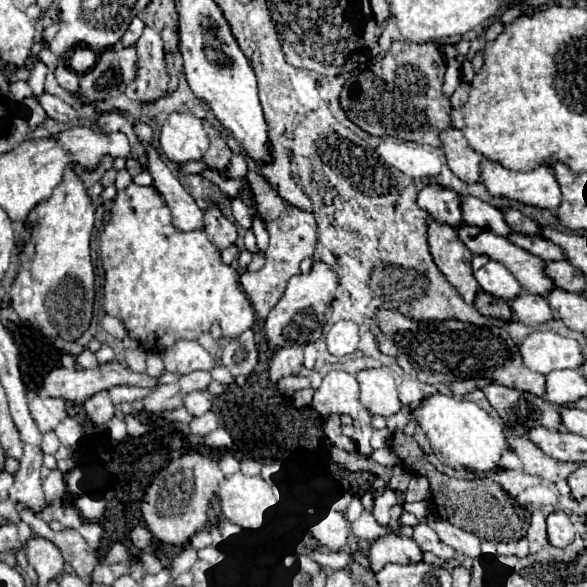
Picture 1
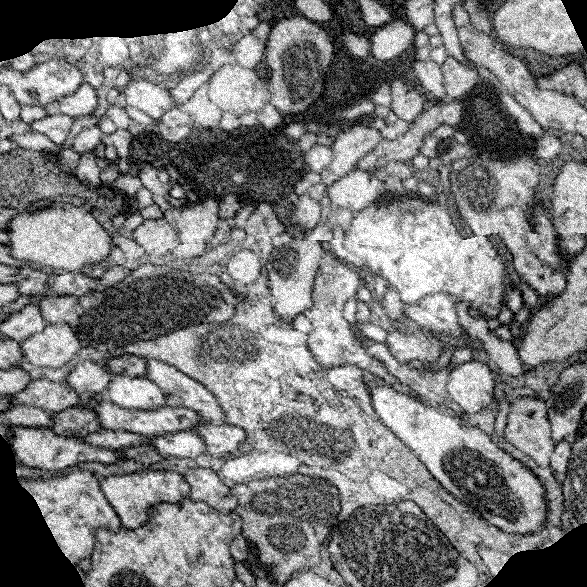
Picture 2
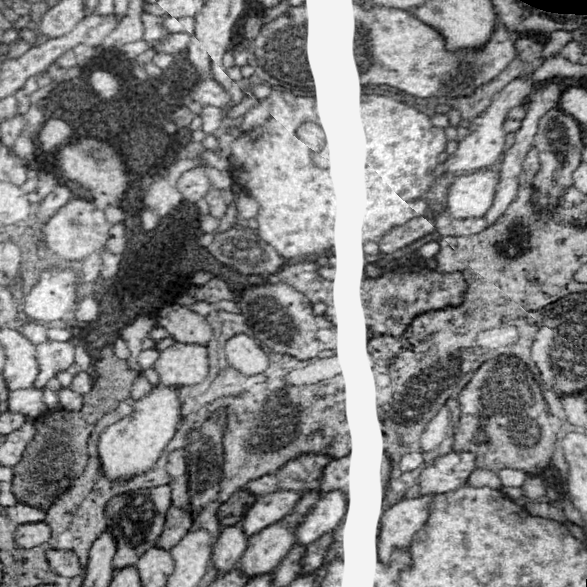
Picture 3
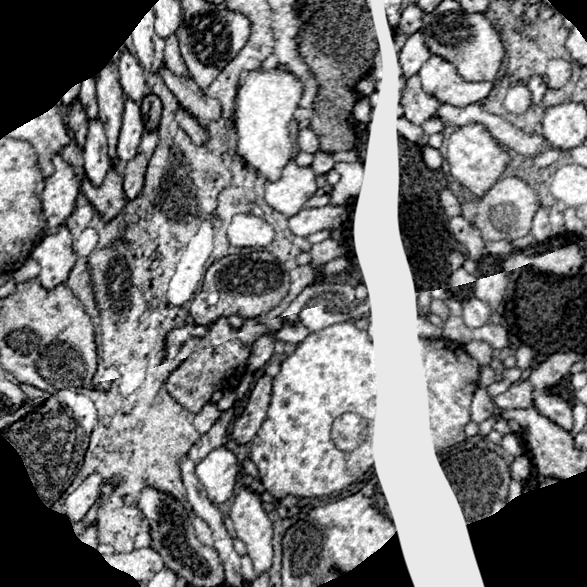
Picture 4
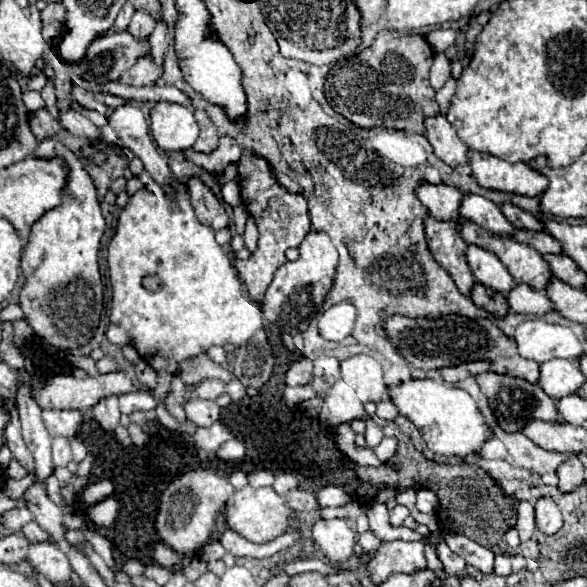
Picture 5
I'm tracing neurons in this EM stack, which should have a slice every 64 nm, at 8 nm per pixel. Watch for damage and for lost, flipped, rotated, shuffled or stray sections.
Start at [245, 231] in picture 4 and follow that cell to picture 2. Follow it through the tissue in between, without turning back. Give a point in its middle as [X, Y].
[243, 267]

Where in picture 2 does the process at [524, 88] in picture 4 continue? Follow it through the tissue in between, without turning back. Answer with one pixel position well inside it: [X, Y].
[111, 49]

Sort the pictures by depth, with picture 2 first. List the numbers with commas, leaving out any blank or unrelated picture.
2, 1, 5, 3, 4

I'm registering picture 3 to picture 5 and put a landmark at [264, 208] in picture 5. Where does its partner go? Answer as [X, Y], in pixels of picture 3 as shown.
[390, 289]

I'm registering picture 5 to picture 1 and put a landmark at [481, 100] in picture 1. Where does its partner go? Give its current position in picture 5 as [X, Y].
[471, 89]

